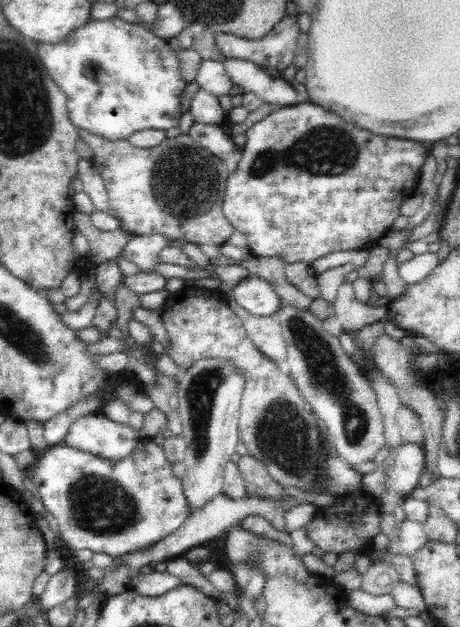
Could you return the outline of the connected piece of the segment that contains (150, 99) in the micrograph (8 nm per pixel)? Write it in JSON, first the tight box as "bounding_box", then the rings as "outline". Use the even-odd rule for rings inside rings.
{"bounding_box":[38,16,188,141],"outline":[[[119,16],[106,20],[92,19],[62,42],[38,44],[38,49],[42,64],[65,94],[69,118],[76,128],[115,141],[127,140],[133,133],[144,129],[166,131],[179,127],[183,115],[180,101],[188,83],[180,72],[177,52],[168,40],[147,31],[141,23],[130,23]]]}

